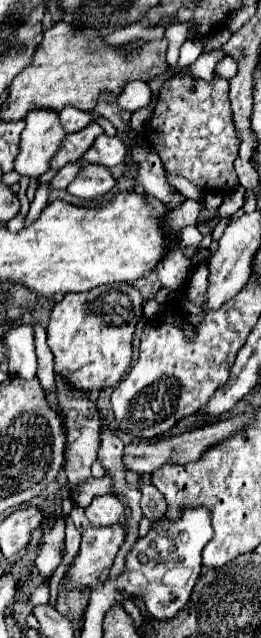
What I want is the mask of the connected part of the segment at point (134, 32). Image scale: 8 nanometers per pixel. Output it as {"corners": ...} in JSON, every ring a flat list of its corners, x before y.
{"corners":[[136,22,136,24,125,28,118,28,107,35,101,35,105,42,113,45,126,44,135,39,156,40,163,36,164,28,162,26,148,28,144,27,141,22]]}

